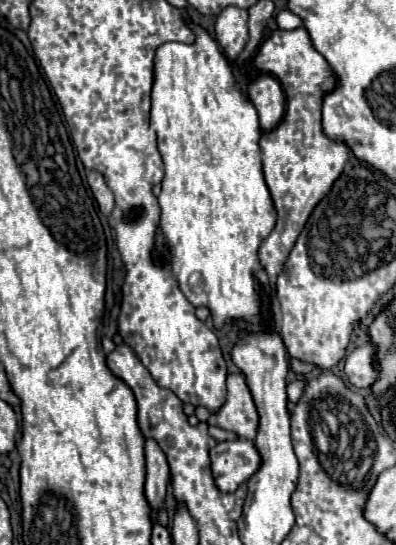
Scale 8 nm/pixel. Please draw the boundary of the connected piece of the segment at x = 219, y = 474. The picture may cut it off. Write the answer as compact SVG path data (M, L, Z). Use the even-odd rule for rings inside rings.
M242 437L218 443L210 451L210 461L216 485L222 493L234 493L240 483L248 481L260 469L262 463L254 441Z

